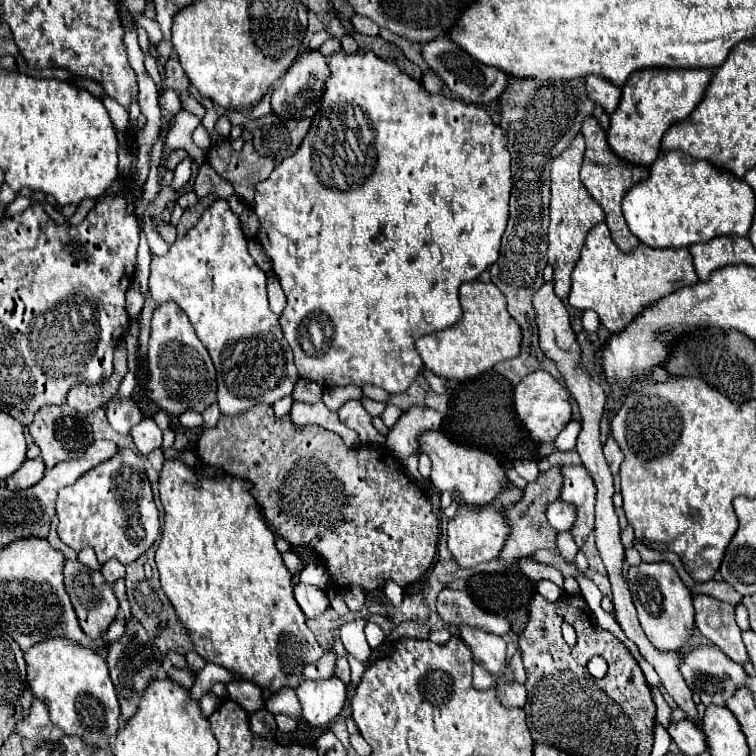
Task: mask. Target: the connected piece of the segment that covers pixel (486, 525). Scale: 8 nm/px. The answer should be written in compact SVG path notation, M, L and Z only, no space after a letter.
M513 486L511 490L505 490L499 496L499 500L495 500L497 504L489 504L481 512L473 512L473 510L469 510L469 508L463 506L459 510L459 514L453 520L449 520L449 526L447 526L447 534L449 534L447 546L449 546L453 558L457 560L457 564L461 568L473 568L473 566L479 566L483 562L491 562L491 560L495 560L499 556L499 552L503 548L503 542L505 542L505 538L509 534L509 528L507 528L507 522L503 520L503 516L499 516L501 512L499 512L497 506L513 504L521 496L523 496L523 490L519 490L519 488Z

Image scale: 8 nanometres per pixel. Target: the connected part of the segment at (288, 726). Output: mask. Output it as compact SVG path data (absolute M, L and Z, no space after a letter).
M277 714L275 722L277 722L277 730L283 732L283 734L289 734L289 732L293 732L297 728L297 722L287 714Z

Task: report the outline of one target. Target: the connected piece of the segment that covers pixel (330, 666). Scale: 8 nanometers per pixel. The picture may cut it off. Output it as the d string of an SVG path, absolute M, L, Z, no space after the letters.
M329 652L319 662L305 668L305 678L327 680L327 676L335 676L335 666L337 666L337 656L335 656L335 652Z

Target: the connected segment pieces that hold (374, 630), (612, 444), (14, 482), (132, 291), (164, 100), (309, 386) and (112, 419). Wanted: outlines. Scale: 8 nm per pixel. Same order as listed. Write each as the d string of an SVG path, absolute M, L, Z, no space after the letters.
M367 624L367 642L371 648L379 648L385 640L385 634L383 630L377 626L377 624Z
M609 436L607 442L603 444L603 454L605 454L605 458L607 458L607 464L609 464L611 474L617 476L617 474L619 474L619 466L621 466L621 462L623 462L623 452L621 452L619 444L613 440L613 436Z
M41 458L25 460L23 466L21 466L17 472L13 472L13 476L7 478L7 488L9 488L9 490L31 488L31 486L37 484L43 476L45 476L45 464L43 464Z
M133 280L133 284L127 290L127 314L129 316L139 316L141 314L141 308L143 308L143 302L145 302L145 298L141 294L139 282Z
M165 90L159 104L161 104L161 110L163 110L161 114L163 114L163 120L165 120L165 126L167 126L169 124L169 114L177 114L181 110L181 102L179 102L177 92L175 90Z
M299 378L299 382L295 384L295 390L293 390L291 396L293 396L295 402L315 404L315 402L321 402L321 398L323 398L323 388L317 388L317 384Z
M117 396L107 404L107 420L113 430L121 434L129 434L129 430L143 420L139 406L133 400L121 402Z

